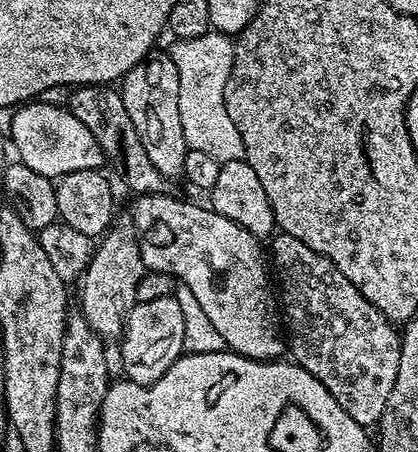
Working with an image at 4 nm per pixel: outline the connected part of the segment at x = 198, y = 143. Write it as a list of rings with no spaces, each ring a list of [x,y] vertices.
[[[209,31],[197,39],[176,40],[169,55],[179,72],[179,110],[188,150],[204,153],[215,163],[244,160],[241,135],[225,111],[225,83],[233,67],[235,42],[226,33]]]

